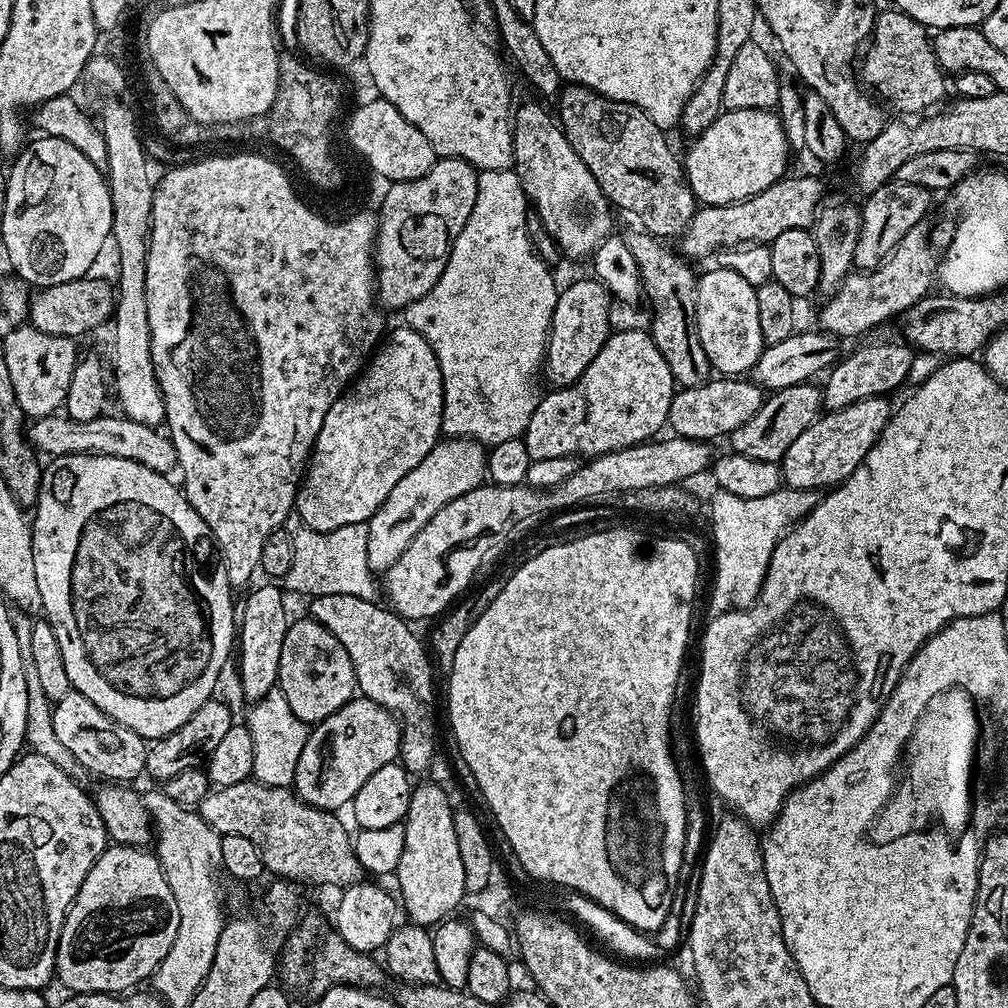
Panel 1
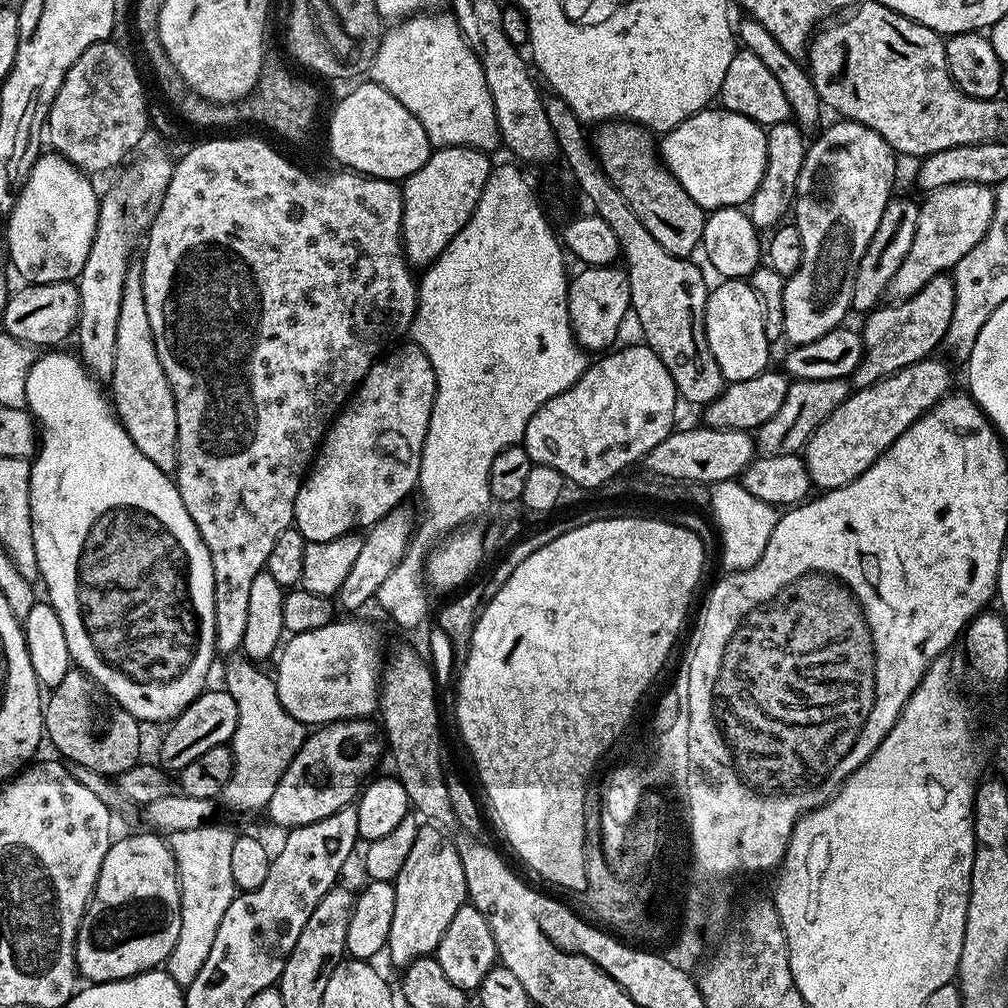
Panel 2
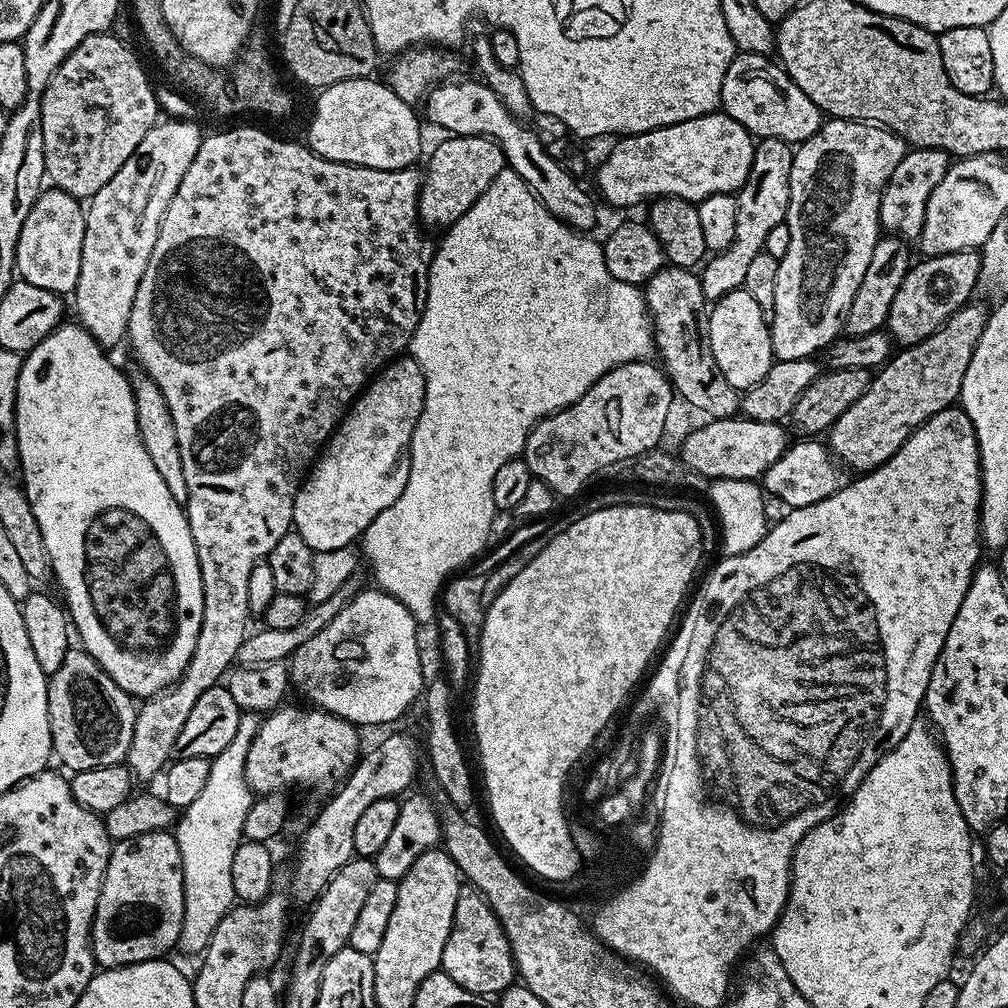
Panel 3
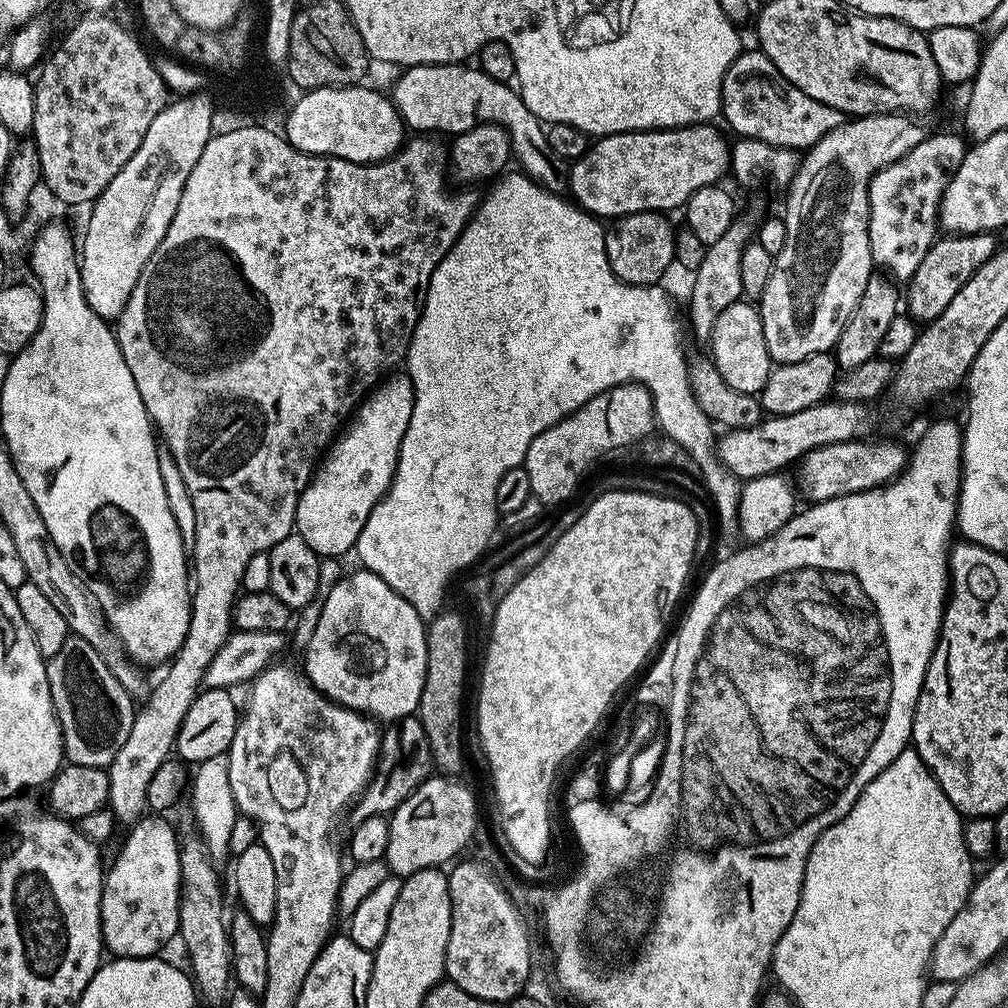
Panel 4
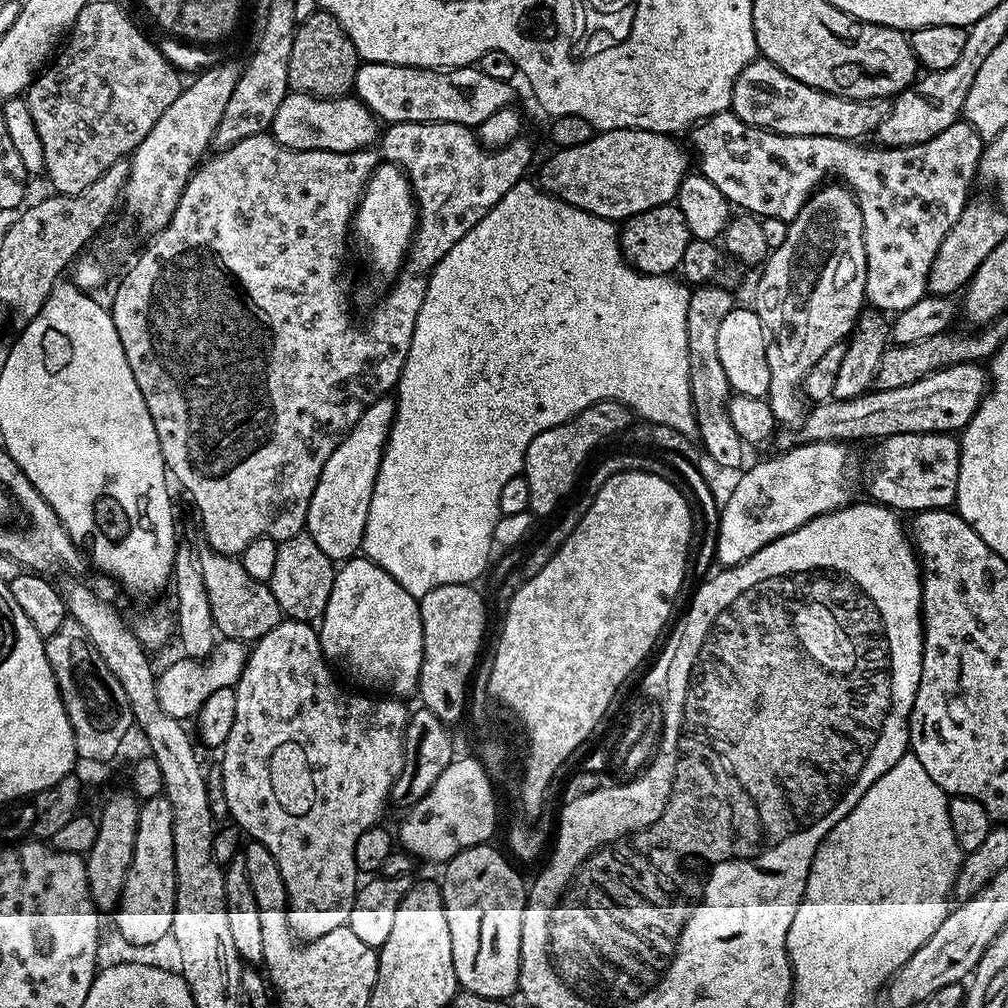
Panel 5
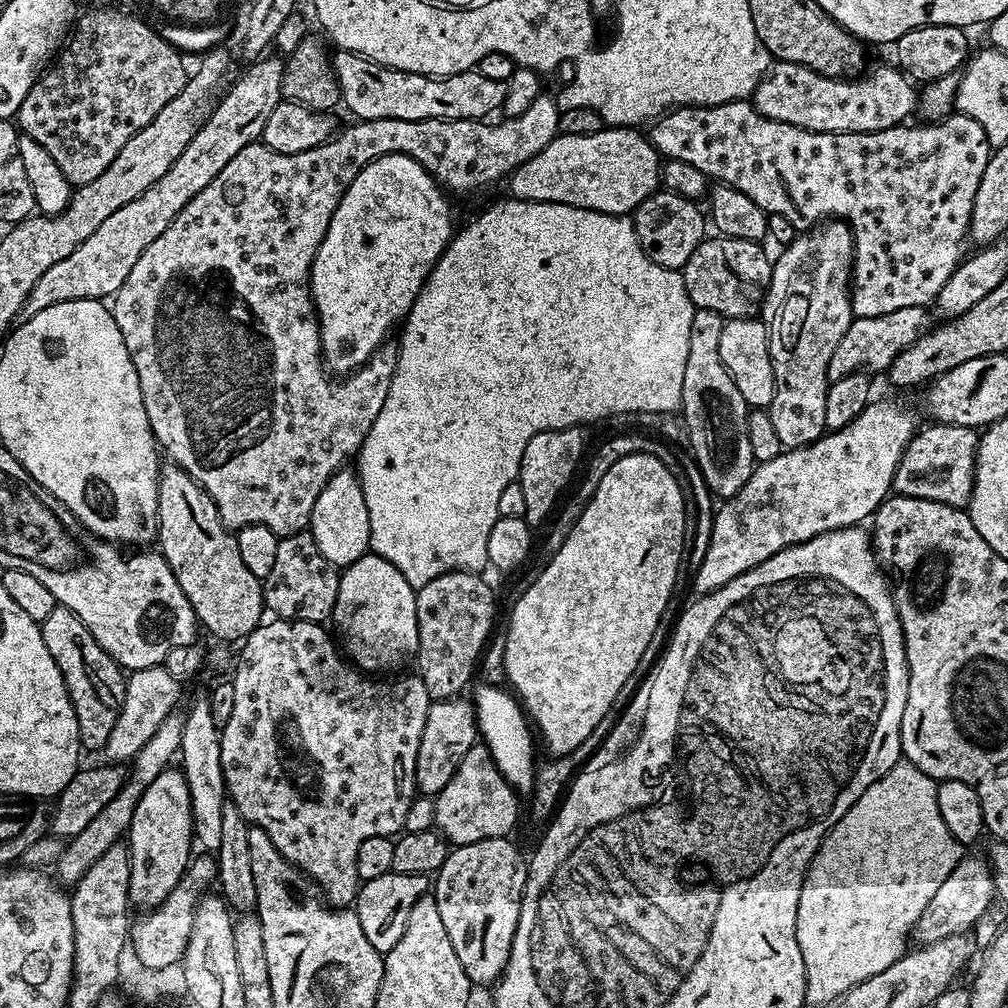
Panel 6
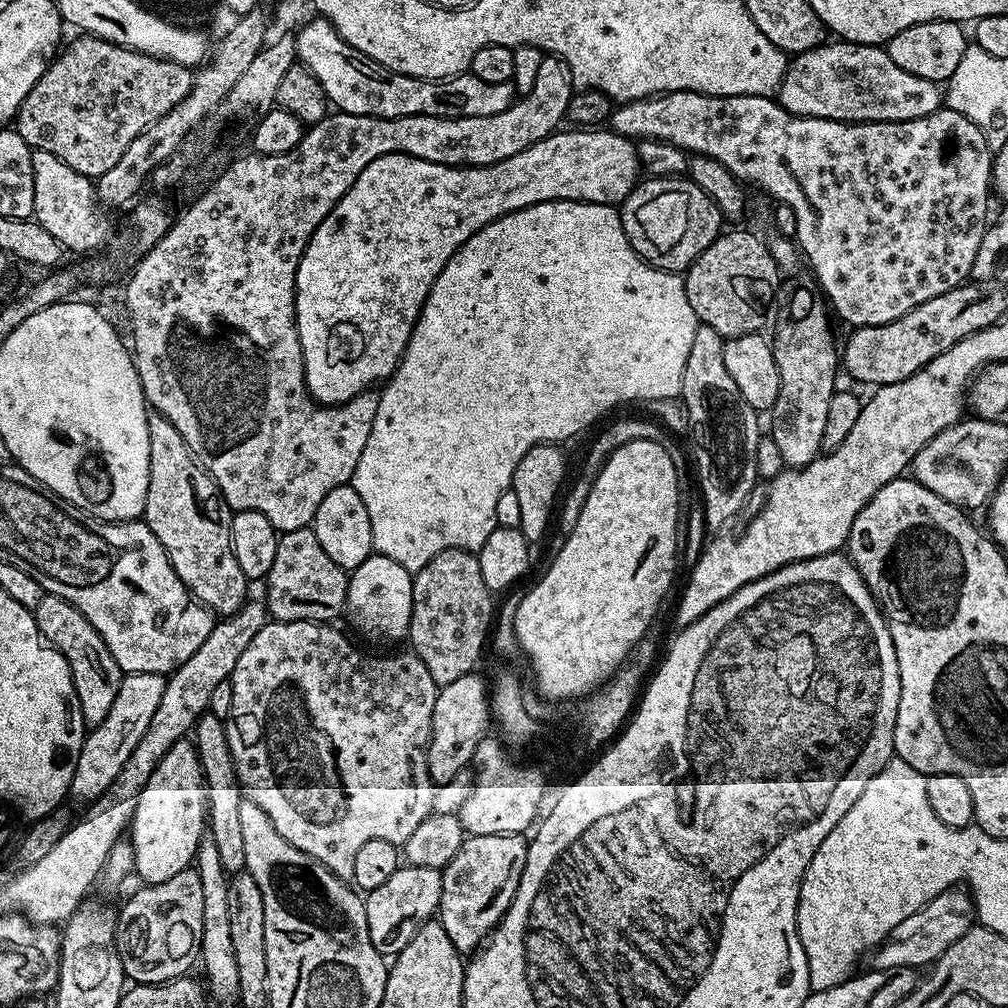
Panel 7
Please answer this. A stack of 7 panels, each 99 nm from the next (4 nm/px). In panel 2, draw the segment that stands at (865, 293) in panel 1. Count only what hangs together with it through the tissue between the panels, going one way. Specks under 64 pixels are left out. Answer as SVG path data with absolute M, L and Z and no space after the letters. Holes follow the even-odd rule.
M962 182L942 186L942 190L927 193L920 204L918 230L914 230L914 246L898 266L898 274L890 282L887 295L899 302L918 294L926 282L947 273L988 233L996 209L996 193L989 185Z

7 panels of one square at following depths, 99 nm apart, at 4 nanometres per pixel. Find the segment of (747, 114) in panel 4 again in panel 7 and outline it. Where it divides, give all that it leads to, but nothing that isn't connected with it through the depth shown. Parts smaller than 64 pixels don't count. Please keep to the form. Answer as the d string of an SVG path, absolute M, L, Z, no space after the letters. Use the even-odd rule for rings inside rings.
M825 42L809 52L793 55L778 89L778 102L795 116L841 120L847 124L869 124L870 122L898 122L929 116L942 106L942 88L937 81L906 74L902 66L890 62L887 51L874 44L851 42Z

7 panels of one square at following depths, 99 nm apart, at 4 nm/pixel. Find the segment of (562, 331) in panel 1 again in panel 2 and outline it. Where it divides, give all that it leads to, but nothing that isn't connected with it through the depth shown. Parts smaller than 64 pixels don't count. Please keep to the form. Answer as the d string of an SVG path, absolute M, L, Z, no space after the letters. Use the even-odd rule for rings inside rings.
M584 266L579 270L581 272L577 276L575 273L568 281L568 320L572 324L572 334L577 344L585 353L600 354L617 343L616 335L624 324L624 315L629 315L632 306L630 282L627 271L620 266Z

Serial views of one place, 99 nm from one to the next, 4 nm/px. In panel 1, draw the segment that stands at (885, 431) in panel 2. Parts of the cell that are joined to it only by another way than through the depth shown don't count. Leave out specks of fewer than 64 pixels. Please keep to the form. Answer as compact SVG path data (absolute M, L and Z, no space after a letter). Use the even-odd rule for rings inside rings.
M871 396L862 402L846 406L837 412L825 411L802 435L790 445L790 450L780 459L780 475L789 488L831 490L843 484L854 470L858 470L878 442L884 427L894 411L888 396Z

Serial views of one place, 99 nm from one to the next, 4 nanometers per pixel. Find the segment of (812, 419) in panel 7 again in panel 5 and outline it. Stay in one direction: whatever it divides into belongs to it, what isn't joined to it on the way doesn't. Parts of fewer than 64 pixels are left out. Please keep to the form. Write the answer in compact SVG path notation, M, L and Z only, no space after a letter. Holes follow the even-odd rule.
M828 182L817 188L790 221L786 242L771 249L762 271L764 273L756 284L754 307L758 318L764 323L768 342L766 362L770 366L770 390L766 399L777 425L795 426L806 415L806 397L802 391L806 374L810 374L814 362L818 362L818 358L822 358L830 346L841 343L851 333L866 304L864 219L850 189L840 182Z

